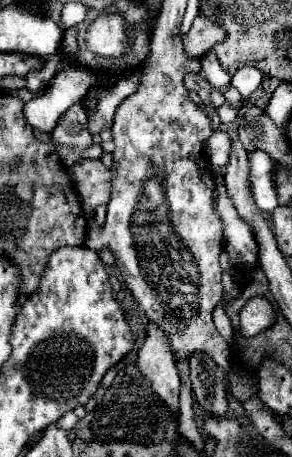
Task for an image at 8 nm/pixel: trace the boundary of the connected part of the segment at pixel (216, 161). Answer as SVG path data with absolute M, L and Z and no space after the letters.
M213 132L213 136L205 142L205 154L213 166L227 166L229 162L231 140L225 132Z

